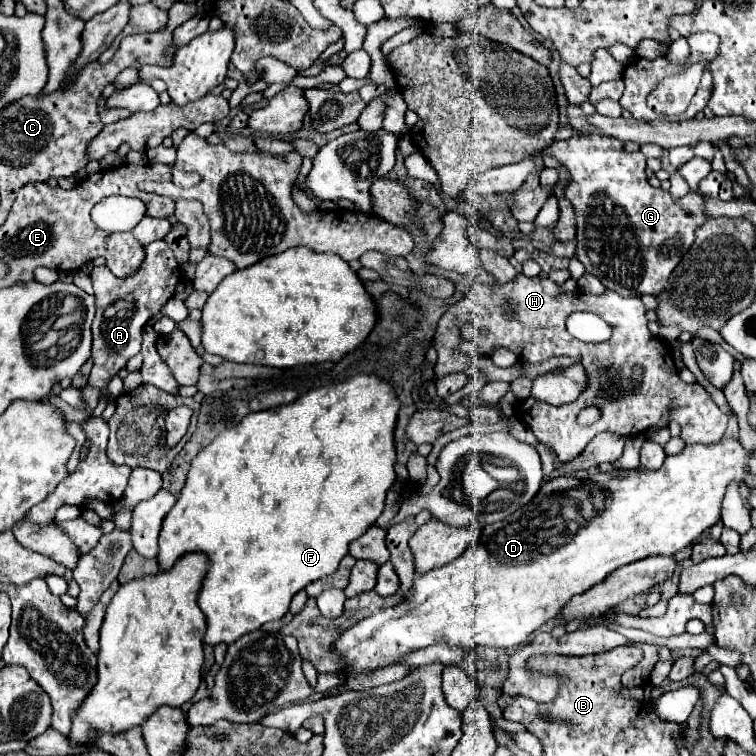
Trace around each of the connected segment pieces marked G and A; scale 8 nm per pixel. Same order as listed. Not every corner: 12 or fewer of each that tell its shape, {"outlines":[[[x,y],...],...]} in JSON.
{"outlines":[[[580,133],[576,257],[606,289],[658,295],[710,219],[654,189],[646,157]],[[164,241],[118,279],[94,267],[94,367],[108,381],[140,353],[144,325],[180,283]]]}

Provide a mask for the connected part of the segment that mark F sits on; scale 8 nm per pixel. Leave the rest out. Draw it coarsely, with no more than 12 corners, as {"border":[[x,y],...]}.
{"border":[[360,373],[192,459],[160,571],[210,565],[206,645],[332,575],[396,479]]}

